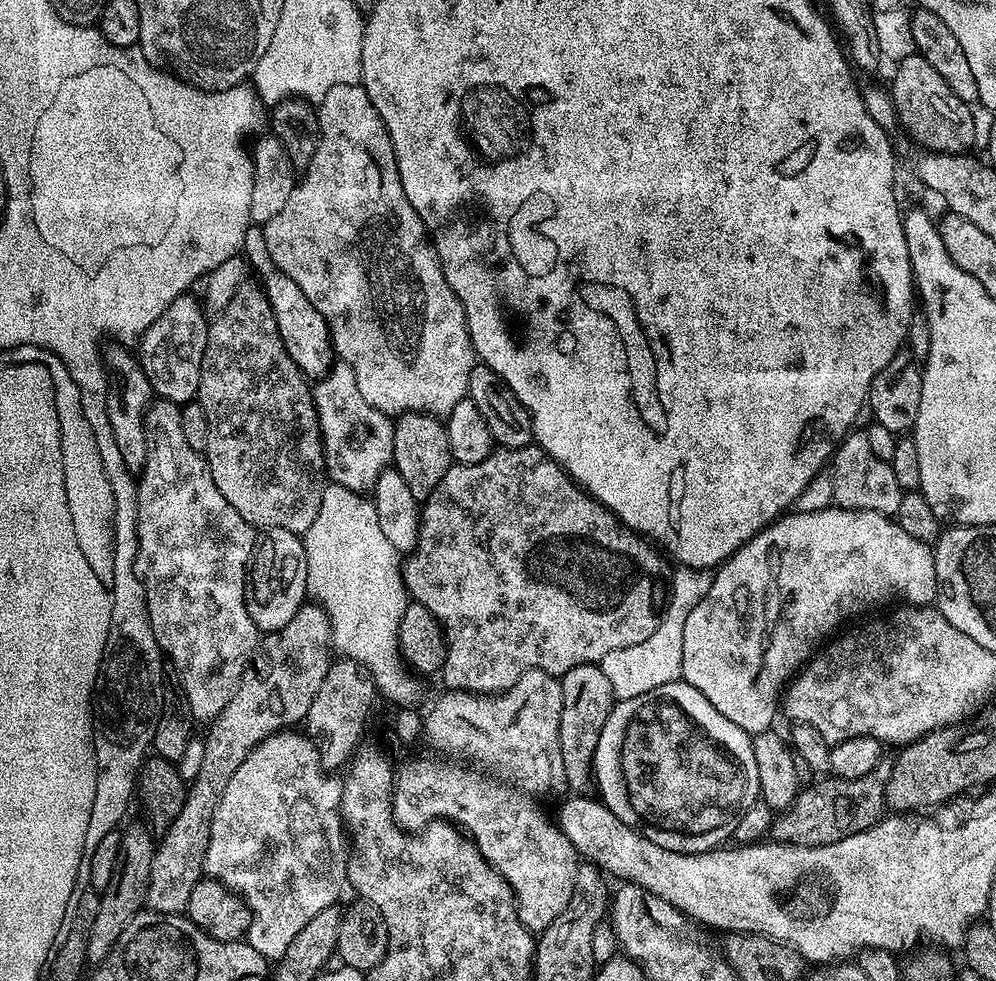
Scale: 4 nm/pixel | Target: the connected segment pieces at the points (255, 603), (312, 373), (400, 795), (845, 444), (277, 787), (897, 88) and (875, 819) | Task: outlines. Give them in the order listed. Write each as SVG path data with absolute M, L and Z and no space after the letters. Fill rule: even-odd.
M266 528L259 533L250 561L248 613L267 634L282 630L306 602L308 593L307 562L304 541L297 533L281 528Z
M279 270L271 271L265 274L262 287L264 297L270 302L274 322L278 324L278 334L286 346L286 354L290 354L290 358L305 377L319 378L327 375L334 363L334 353L326 318L322 318L318 310L314 310L314 302L310 302L310 298L302 294L294 278L286 278L286 274L282 274Z
M531 668L522 673L518 678L518 682L514 682L514 686L510 686L505 692L499 694L477 694L474 692L454 692L451 690L443 693L445 696L429 710L428 716L422 720L422 740L428 743L428 748L438 755L444 756L461 756L464 760L469 760L468 768L448 768L448 764L444 760L435 760L434 757L428 756L425 760L412 760L404 769L397 771L394 776L392 785L392 813L396 819L396 823L406 832L417 833L425 826L433 822L451 822L457 828L463 830L470 837L477 850L482 854L482 858L486 858L486 862L507 882L512 888L512 893L516 899L516 909L518 910L518 918L528 931L533 934L545 932L550 926L550 922L554 922L562 914L562 910L566 910L566 906L570 902L570 894L574 894L574 874L578 867L578 857L574 846L566 838L566 834L562 834L559 823L548 821L548 816L542 809L536 808L536 804L532 801L532 796L544 796L551 788L561 787L564 784L564 771L562 770L562 746L560 745L560 719L562 718L562 686L557 677L546 674L537 668Z
M853 430L840 441L830 461L830 475L834 484L832 504L838 508L854 510L874 510L884 516L895 517L898 502L902 502L904 492L894 478L891 463L874 455L870 442L863 431Z
M300 730L275 732L273 736L263 740L250 753L246 762L242 762L242 766L238 766L238 770L234 770L234 778L230 778L230 782L226 782L226 794L222 794L222 802L218 802L218 810L214 810L214 818L210 826L210 842L204 859L204 876L210 880L217 880L229 892L243 900L252 916L252 921L248 923L246 943L254 946L254 950L258 950L258 954L265 956L269 962L279 961L280 957L286 954L290 942L294 942L294 938L298 938L302 926L306 926L306 922L310 922L310 918L314 918L314 914L322 914L322 910L333 907L337 903L336 899L339 898L340 891L348 884L350 837L340 813L344 785L339 779L335 780L332 776L335 775L329 774L320 764L320 752L316 748L315 740Z
M919 54L899 61L895 68L896 73L892 76L890 91L896 107L899 127L901 129L904 127L921 144L919 146L921 149L930 152L967 153L971 149L968 147L976 140L976 120L972 117L973 109L966 102L962 102L962 98L958 98L958 94L954 94L950 86L946 86L946 78L942 78L942 74L938 74L938 70L934 70L934 66L930 66L930 62L926 62L926 58L922 58Z
M884 758L865 777L842 779L828 776L818 784L801 789L791 807L779 813L770 829L777 843L832 845L880 822L887 807L887 784L893 763Z

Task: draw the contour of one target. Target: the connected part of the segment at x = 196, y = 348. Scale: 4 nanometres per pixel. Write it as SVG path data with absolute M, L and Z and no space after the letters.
M191 294L174 298L162 318L147 328L138 341L138 359L153 393L159 399L178 405L193 403L198 397L198 382L202 374L202 354L206 354L206 338L210 320L201 301Z

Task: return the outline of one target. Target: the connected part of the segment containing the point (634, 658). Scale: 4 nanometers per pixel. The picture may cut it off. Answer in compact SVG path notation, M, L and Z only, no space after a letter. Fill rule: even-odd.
M702 568L675 569L677 572L670 576L670 591L666 603L659 613L656 629L646 642L638 642L634 646L626 646L622 650L610 650L598 663L602 674L606 674L610 682L610 690L616 700L638 698L638 694L646 694L646 690L654 690L671 680L681 679L682 670L682 630L686 626L686 618L712 585L713 573Z

